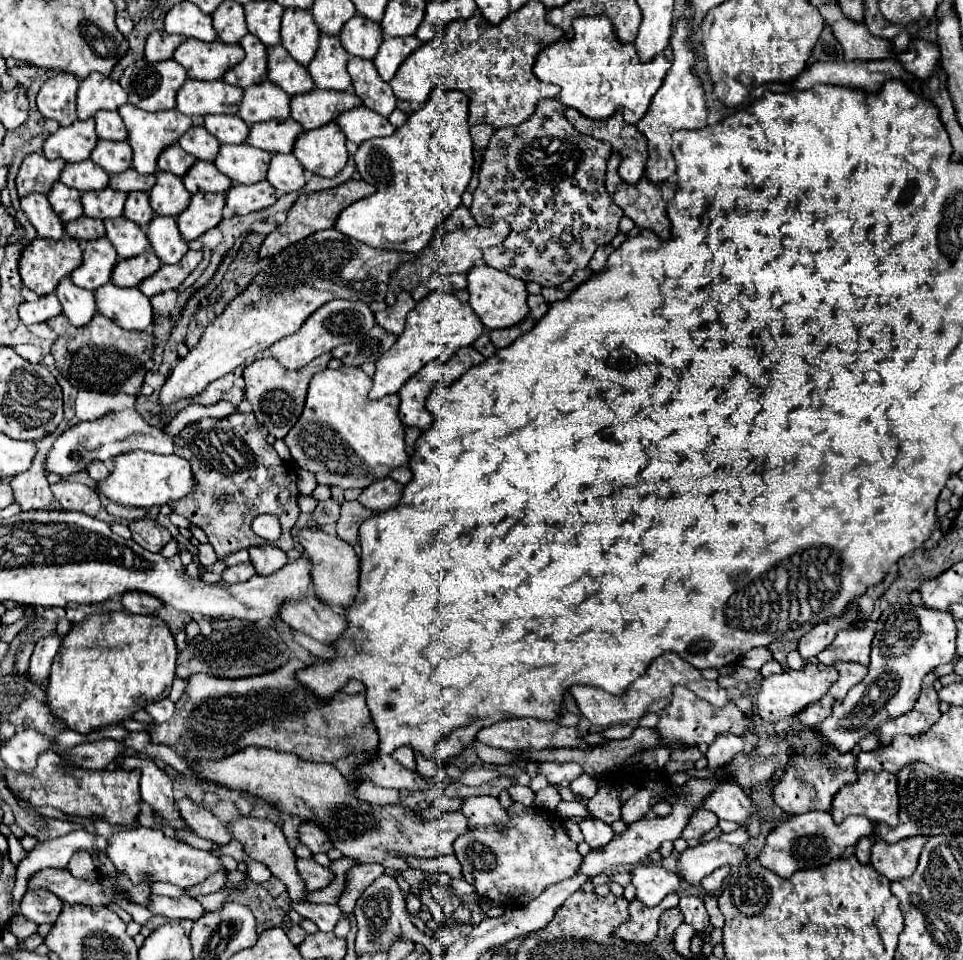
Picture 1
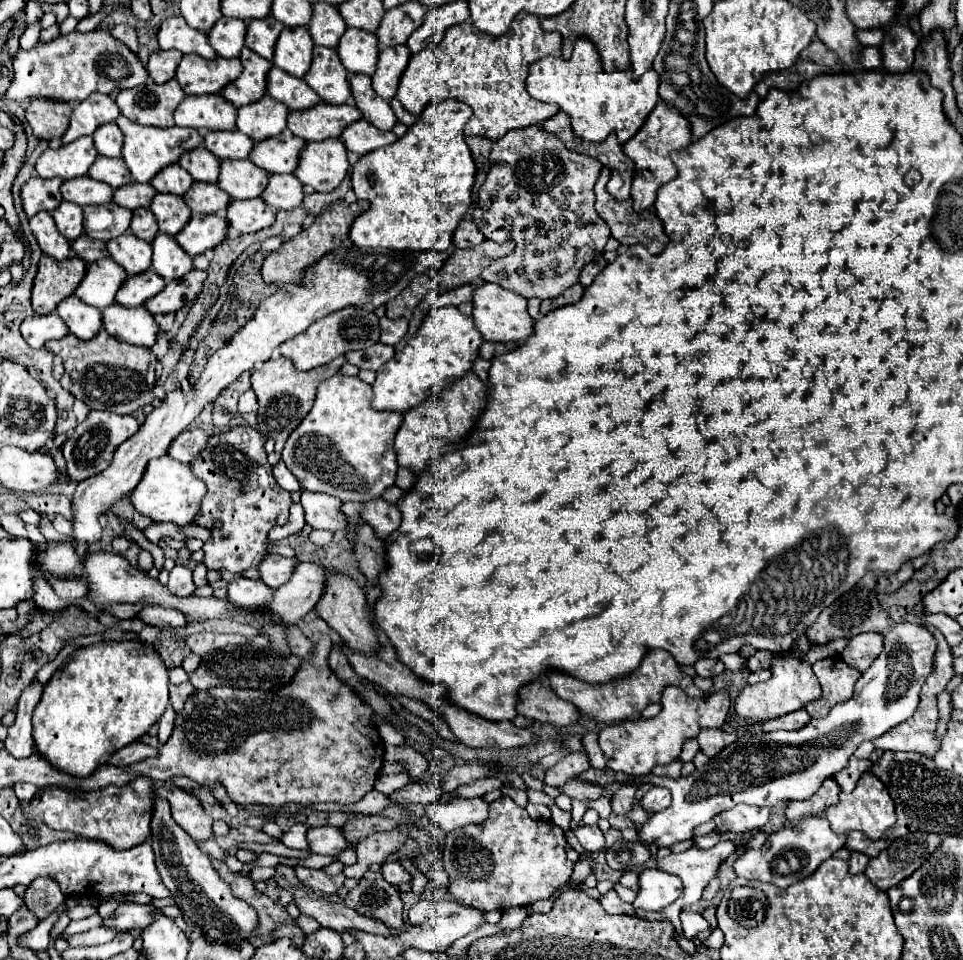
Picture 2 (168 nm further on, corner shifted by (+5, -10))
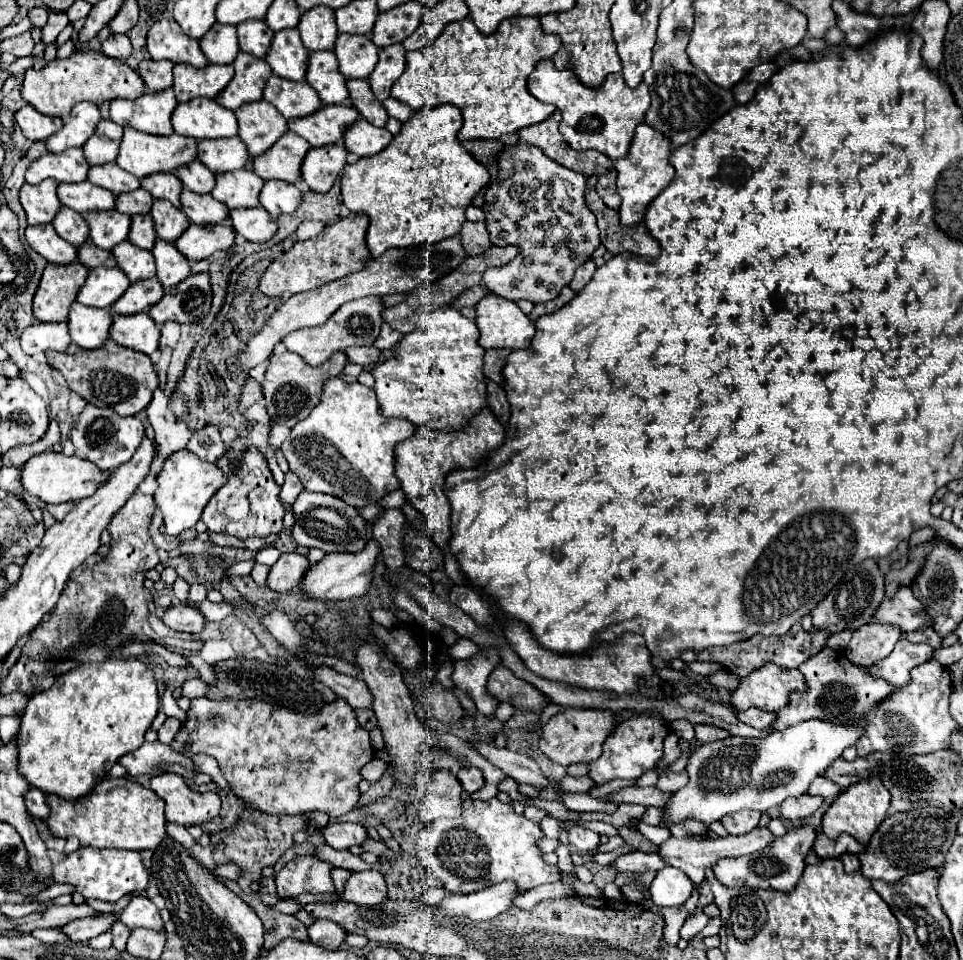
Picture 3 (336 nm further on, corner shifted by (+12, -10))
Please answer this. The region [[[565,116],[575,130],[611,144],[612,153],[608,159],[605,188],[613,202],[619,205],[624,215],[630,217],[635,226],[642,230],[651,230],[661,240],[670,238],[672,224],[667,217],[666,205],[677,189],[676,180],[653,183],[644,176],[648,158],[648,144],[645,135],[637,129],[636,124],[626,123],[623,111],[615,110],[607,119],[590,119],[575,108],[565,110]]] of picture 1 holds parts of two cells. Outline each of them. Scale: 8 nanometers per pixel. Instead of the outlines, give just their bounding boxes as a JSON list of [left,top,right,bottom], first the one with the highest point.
[[565,108,648,185],[605,150,678,240]]

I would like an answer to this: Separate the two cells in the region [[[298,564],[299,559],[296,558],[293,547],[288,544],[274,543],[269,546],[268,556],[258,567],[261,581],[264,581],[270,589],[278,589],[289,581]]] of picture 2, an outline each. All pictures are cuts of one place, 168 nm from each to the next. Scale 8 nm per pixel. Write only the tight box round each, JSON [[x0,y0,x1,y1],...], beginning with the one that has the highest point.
[[268,543,296,558],[258,555,299,589]]

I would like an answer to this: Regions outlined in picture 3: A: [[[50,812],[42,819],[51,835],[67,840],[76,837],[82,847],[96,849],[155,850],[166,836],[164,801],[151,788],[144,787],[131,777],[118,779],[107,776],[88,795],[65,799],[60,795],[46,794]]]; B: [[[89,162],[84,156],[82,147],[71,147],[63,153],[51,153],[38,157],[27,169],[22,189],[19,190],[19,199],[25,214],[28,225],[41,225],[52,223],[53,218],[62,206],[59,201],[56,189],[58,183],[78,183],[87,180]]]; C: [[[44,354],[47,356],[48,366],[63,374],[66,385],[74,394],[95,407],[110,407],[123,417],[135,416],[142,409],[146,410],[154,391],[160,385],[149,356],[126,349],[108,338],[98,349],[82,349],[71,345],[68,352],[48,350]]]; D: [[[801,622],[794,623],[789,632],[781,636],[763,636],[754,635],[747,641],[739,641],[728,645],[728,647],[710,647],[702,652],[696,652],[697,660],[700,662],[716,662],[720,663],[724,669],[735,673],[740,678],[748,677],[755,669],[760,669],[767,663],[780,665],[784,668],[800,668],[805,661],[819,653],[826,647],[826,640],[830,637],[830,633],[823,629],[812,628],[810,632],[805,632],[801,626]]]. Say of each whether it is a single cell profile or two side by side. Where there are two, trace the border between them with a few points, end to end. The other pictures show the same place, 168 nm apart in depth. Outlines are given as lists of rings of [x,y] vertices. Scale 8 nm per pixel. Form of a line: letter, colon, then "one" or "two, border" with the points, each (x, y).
A: one
B: two, border (26, 182), (37, 184), (44, 179), (55, 179), (58, 182)
C: one
D: one

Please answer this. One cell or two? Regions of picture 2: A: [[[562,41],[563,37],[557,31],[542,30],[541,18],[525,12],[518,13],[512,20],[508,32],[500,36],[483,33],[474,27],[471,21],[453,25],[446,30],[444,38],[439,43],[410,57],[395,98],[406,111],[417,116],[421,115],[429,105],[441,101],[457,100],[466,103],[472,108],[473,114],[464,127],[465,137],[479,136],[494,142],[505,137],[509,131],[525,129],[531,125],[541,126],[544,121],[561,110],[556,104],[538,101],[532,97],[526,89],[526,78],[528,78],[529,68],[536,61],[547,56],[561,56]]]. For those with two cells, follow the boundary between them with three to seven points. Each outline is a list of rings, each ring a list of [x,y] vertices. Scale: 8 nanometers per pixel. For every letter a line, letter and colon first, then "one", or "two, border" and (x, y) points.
A: one

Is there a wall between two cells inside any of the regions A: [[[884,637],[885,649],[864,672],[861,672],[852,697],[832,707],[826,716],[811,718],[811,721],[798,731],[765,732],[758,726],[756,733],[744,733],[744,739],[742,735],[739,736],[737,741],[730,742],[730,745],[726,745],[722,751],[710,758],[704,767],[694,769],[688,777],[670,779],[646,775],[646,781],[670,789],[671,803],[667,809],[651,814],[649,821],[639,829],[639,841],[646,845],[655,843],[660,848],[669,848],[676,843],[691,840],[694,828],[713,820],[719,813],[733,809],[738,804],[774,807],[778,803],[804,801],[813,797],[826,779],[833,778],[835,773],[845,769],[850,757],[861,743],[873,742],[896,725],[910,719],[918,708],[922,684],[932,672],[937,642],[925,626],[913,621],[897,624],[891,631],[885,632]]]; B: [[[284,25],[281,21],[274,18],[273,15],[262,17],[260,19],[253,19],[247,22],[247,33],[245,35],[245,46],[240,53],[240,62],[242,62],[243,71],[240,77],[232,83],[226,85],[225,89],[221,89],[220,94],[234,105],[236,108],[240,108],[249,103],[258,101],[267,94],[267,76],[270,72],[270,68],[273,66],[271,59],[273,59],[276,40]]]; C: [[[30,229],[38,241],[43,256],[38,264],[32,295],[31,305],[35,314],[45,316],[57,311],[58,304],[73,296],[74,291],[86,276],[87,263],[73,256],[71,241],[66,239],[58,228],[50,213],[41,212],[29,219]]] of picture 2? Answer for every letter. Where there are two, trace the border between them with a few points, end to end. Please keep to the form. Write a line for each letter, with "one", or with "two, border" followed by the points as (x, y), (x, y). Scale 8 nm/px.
A: one
B: two, border (244, 46), (257, 52), (270, 61)
C: two, border (43, 255), (45, 254), (58, 260), (63, 260), (70, 255), (72, 256)

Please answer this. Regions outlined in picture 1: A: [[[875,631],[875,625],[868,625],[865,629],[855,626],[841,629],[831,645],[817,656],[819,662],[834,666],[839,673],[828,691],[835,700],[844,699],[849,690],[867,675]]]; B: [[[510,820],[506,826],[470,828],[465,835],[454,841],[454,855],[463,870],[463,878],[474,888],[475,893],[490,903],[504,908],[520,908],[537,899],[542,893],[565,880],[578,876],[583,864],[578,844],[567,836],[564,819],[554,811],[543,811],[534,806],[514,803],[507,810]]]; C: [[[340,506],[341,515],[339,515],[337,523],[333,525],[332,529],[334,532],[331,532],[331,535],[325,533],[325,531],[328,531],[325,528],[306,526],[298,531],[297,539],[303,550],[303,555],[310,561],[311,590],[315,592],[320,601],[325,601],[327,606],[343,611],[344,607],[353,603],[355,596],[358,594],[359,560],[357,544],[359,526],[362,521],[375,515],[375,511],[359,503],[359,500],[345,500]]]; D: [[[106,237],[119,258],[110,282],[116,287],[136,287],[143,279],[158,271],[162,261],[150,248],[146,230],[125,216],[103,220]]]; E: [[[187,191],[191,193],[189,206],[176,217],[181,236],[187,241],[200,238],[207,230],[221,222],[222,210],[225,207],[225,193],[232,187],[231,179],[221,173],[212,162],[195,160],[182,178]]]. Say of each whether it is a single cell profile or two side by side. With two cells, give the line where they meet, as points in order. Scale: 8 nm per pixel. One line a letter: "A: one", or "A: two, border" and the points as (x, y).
A: two, border (833, 665), (839, 661), (852, 661), (867, 666)
B: one
C: two, border (333, 532), (345, 540), (356, 546)
D: two, border (149, 248), (135, 256), (119, 258)
E: two, border (224, 194), (206, 192), (194, 193), (191, 196)

